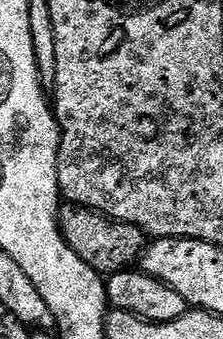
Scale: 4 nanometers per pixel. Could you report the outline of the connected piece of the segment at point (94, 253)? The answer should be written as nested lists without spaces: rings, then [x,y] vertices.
[[[66,203],[60,209],[59,219],[67,246],[71,246],[71,250],[75,250],[75,254],[79,254],[79,258],[83,258],[87,266],[102,274],[132,269],[147,247],[147,237],[141,228],[113,220],[102,212],[82,208],[80,204]]]

